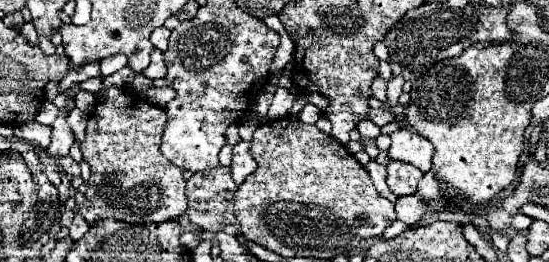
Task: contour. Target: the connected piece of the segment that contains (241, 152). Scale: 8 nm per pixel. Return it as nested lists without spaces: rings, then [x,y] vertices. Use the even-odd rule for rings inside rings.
[[[240,141],[240,143],[234,145],[234,149],[232,149],[232,165],[230,165],[230,171],[232,171],[234,183],[236,183],[236,185],[242,185],[244,179],[246,179],[254,169],[256,169],[256,161],[254,161],[252,155],[250,155],[250,143]]]

